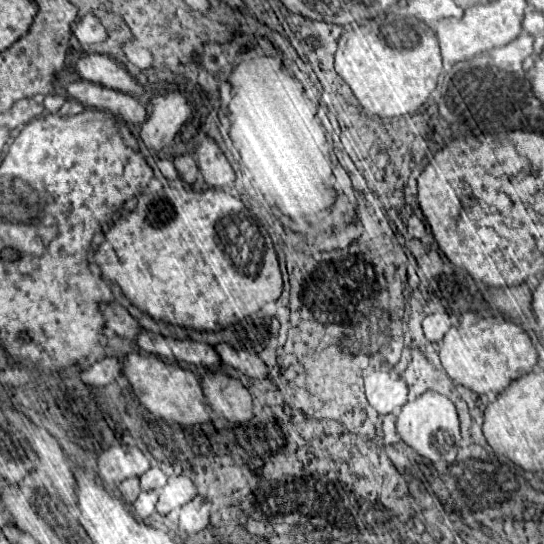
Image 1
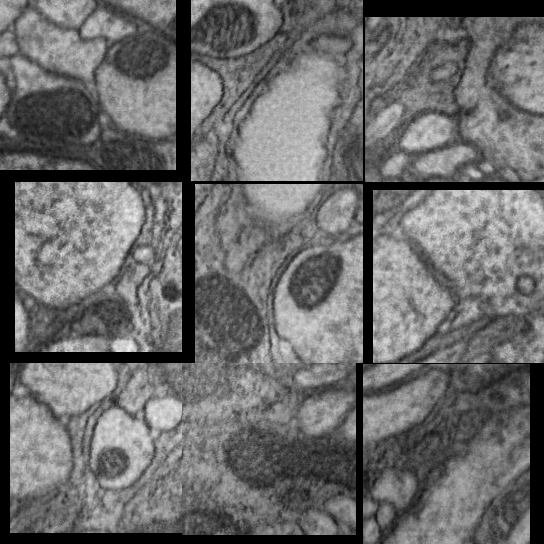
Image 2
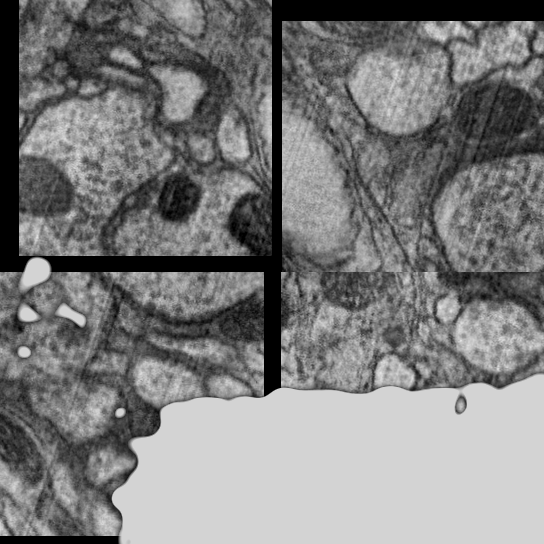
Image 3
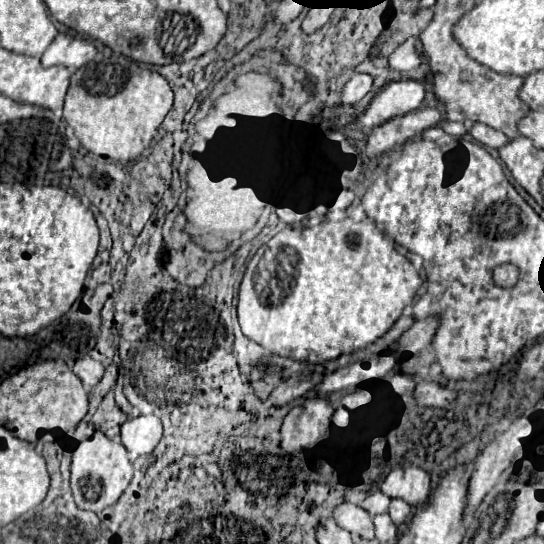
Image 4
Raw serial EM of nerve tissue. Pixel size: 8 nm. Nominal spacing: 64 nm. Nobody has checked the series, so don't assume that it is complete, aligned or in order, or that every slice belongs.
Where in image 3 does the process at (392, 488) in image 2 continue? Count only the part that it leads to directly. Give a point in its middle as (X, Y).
(105, 464)

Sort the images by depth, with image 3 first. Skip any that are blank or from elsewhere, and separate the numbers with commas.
3, 1, 4, 2

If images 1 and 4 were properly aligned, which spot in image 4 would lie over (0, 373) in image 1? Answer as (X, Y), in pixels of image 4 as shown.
(524, 391)

